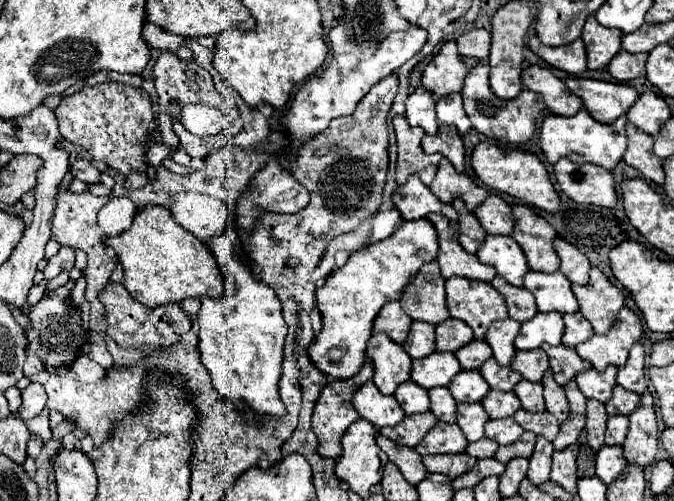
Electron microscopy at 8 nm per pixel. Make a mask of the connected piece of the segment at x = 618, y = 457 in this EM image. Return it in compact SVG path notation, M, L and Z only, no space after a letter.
M604 445L598 453L596 453L596 475L606 483L610 485L626 467L628 463L624 461L624 455L622 455L622 447L608 447Z

